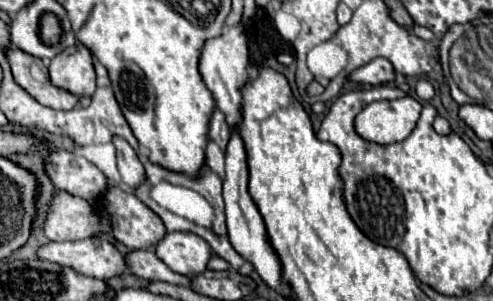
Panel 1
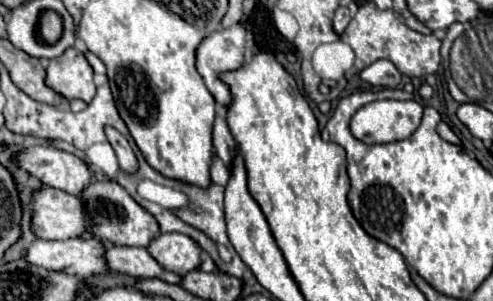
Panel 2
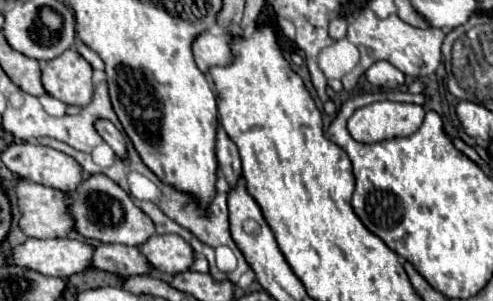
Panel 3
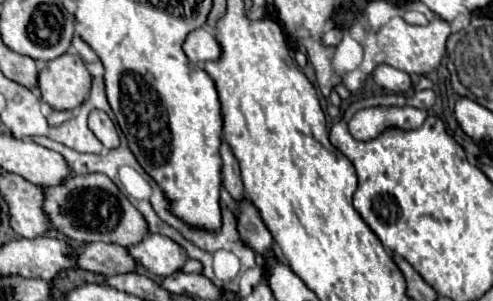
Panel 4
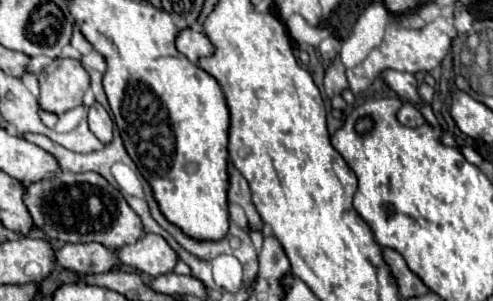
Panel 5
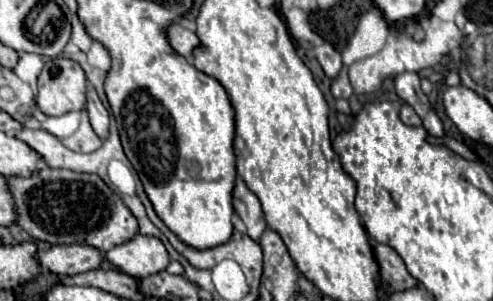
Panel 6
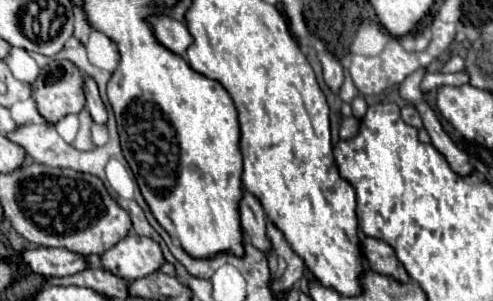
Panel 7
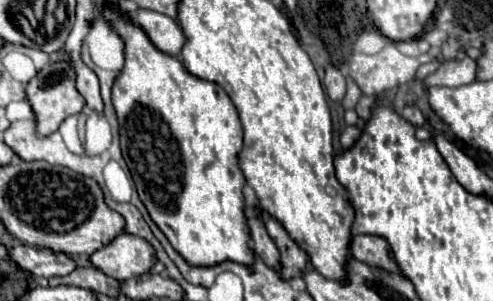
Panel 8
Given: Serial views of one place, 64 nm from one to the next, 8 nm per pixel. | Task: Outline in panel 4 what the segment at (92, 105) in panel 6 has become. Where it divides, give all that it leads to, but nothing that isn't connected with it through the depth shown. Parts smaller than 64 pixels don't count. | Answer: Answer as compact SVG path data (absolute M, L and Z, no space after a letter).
M100 110L90 112L90 116L88 116L88 126L90 126L90 130L96 134L96 138L98 138L106 148L118 148L118 146L120 146L118 132L116 132L112 120L110 120L104 112L100 112Z

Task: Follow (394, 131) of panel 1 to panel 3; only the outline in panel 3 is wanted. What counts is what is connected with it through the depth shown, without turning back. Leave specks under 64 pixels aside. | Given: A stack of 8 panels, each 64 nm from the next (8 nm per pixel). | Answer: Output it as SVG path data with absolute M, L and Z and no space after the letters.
M374 102L358 108L348 120L348 130L354 140L374 144L390 138L410 136L420 128L424 120L424 108L420 104L404 102Z

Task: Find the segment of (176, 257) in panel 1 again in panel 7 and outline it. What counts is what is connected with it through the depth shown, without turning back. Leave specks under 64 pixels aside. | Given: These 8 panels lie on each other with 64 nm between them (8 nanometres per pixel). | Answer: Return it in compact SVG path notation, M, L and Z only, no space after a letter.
M130 234L108 252L104 252L102 264L112 274L132 282L160 270L160 266L164 264L164 256L160 244L152 238Z

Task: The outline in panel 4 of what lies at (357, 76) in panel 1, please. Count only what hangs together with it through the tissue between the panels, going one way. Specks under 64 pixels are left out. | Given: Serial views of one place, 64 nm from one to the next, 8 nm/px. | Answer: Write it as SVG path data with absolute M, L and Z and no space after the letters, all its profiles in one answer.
M380 64L374 68L372 78L376 84L380 84L382 88L390 90L390 92L408 92L412 90L412 82L410 76L406 72L400 72L388 64Z

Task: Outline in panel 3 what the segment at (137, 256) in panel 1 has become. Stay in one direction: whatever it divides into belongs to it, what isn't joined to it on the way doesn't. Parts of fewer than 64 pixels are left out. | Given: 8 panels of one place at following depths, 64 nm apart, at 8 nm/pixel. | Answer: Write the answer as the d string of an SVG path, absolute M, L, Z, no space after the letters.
M98 244L94 252L94 268L128 278L136 274L148 274L152 270L152 264L136 246Z

